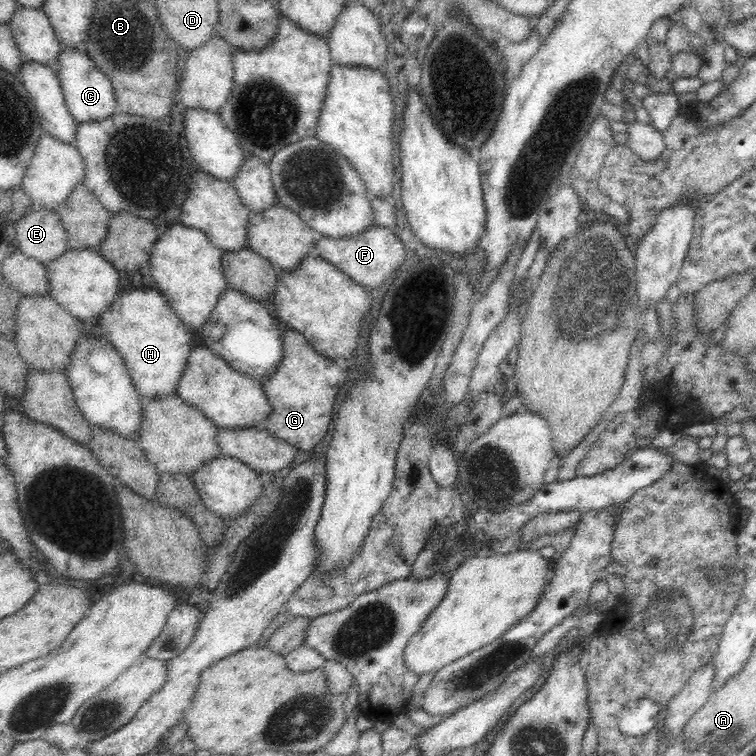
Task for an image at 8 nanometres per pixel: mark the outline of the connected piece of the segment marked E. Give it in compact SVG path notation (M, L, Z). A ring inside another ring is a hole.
M30 208L12 225L14 247L28 258L48 264L69 249L67 232L57 212Z

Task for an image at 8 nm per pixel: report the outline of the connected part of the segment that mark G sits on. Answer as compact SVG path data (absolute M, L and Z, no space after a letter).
M294 329L283 334L283 354L280 368L262 380L264 393L272 405L264 428L276 439L292 445L296 451L308 452L330 431L336 397L347 376L334 360L317 353L304 335Z

